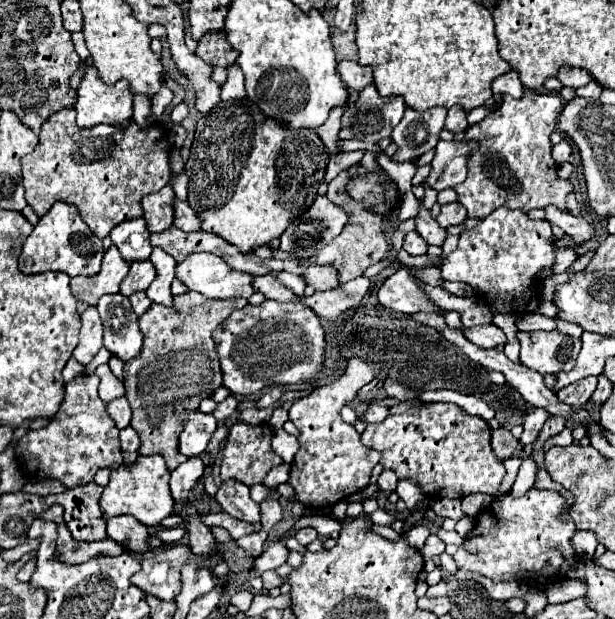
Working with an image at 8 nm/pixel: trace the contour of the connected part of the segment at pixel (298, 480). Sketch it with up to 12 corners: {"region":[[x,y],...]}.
{"region":[[353,356],[293,402],[295,498],[325,510],[363,490],[381,454],[341,408],[385,364]]}

